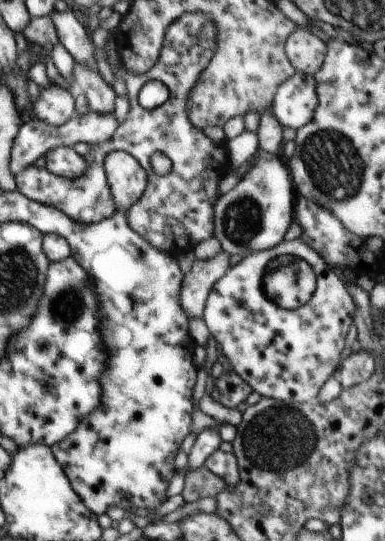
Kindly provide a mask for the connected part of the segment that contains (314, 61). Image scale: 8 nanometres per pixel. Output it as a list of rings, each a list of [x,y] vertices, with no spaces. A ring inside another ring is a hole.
[[[299,27],[292,31],[286,41],[288,61],[294,66],[295,71],[311,76],[323,65],[324,49],[327,47],[324,47],[324,43],[316,35]]]

